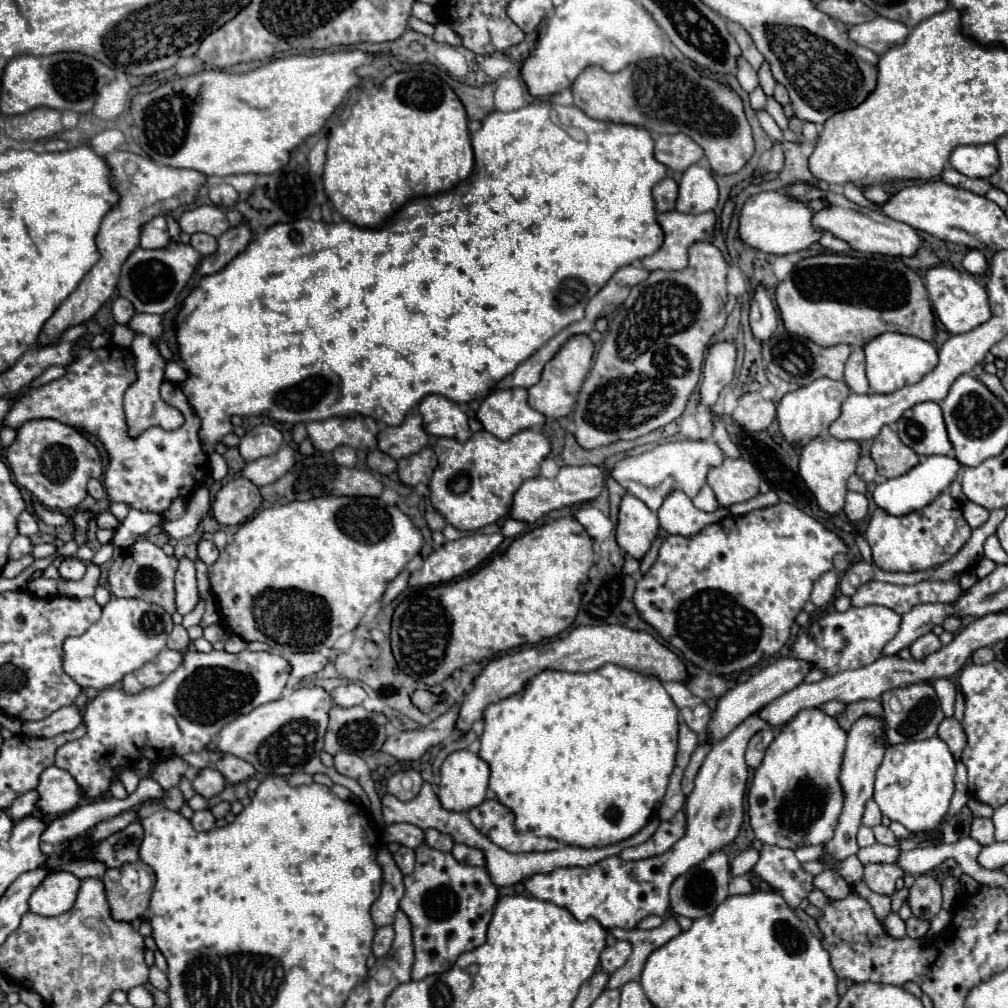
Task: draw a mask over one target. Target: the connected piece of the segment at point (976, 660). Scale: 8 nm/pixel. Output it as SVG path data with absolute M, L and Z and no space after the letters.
M979 648L979 650L975 650L973 654L971 654L971 662L973 664L987 664L987 662L991 662L995 656L993 656L993 650L991 648Z

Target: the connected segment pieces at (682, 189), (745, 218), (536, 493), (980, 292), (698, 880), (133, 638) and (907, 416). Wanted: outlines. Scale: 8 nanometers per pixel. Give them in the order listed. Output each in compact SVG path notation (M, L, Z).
M689 166L679 182L675 210L681 214L703 214L717 206L717 184L705 166Z
M759 192L747 198L741 208L739 238L751 248L771 254L789 254L809 248L821 236L821 232L811 226L811 216L821 206L825 206L825 202L821 200L811 200L809 204L803 204L793 198L787 198L783 192Z
M563 466L555 480L545 480L545 478L531 478L521 484L521 488L513 496L513 504L509 510L509 518L521 520L527 524L537 522L543 514L563 508L563 506L573 506L579 502L589 502L599 496L605 480L605 470L597 466Z
M933 266L925 274L925 286L931 298L931 304L935 308L937 318L943 322L949 334L963 334L979 324L987 322L991 312L989 312L989 302L987 302L987 292L983 286L979 286L969 272L959 272L957 268L945 268L945 266Z
M713 852L705 862L691 868L687 874L679 876L671 884L671 908L675 914L687 916L687 918L701 918L707 916L727 898L727 884L729 884L729 860L725 852Z
M111 598L103 606L103 616L85 634L67 638L63 644L63 670L81 686L103 690L121 682L121 678L145 662L153 660L173 630L171 616L157 604L137 598Z
M921 402L905 410L897 422L897 432L901 442L921 456L951 454L953 450L937 402Z

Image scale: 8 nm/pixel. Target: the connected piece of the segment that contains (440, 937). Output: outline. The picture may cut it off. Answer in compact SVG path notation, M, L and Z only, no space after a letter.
M425 844L415 850L415 870L403 878L405 894L399 908L413 926L415 962L413 980L447 972L459 954L485 944L485 934L497 904L497 886L485 868L457 864L449 852L437 852Z

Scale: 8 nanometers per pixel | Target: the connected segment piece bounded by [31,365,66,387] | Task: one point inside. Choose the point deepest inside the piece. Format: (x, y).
(53, 372)

